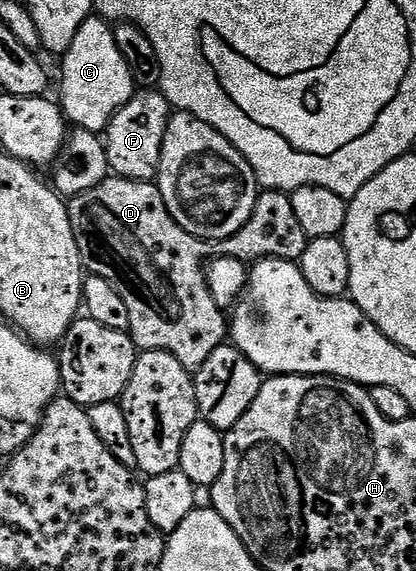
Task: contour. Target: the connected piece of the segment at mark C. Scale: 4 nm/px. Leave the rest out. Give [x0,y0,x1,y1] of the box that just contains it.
[60,17,136,133]

